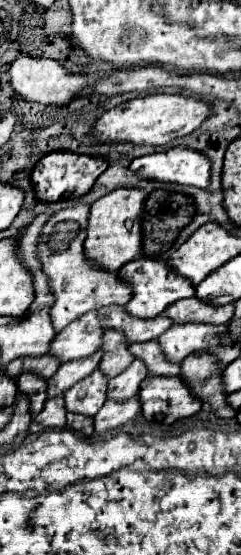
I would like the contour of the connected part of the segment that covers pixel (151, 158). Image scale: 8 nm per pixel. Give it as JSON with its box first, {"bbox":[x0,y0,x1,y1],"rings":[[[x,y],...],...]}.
{"bbox":[129,147,211,187],"rings":[[[171,147],[167,151],[137,157],[129,169],[155,181],[171,181],[193,187],[209,187],[211,183],[209,157],[189,147]]]}

